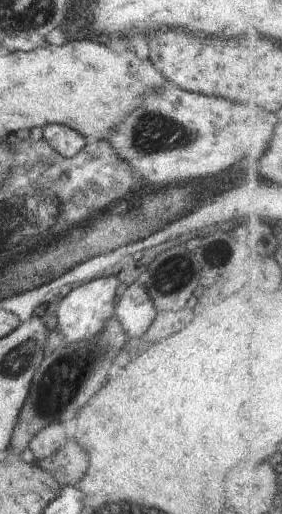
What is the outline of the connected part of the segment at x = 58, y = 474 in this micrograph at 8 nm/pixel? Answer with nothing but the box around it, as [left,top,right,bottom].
[37,439,87,487]

